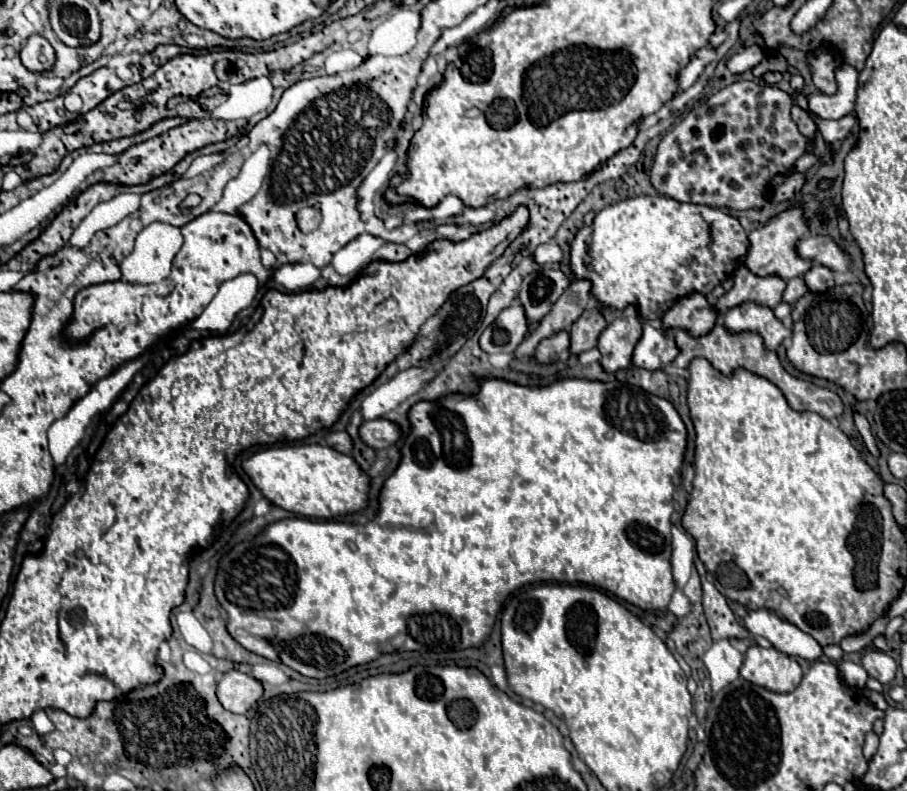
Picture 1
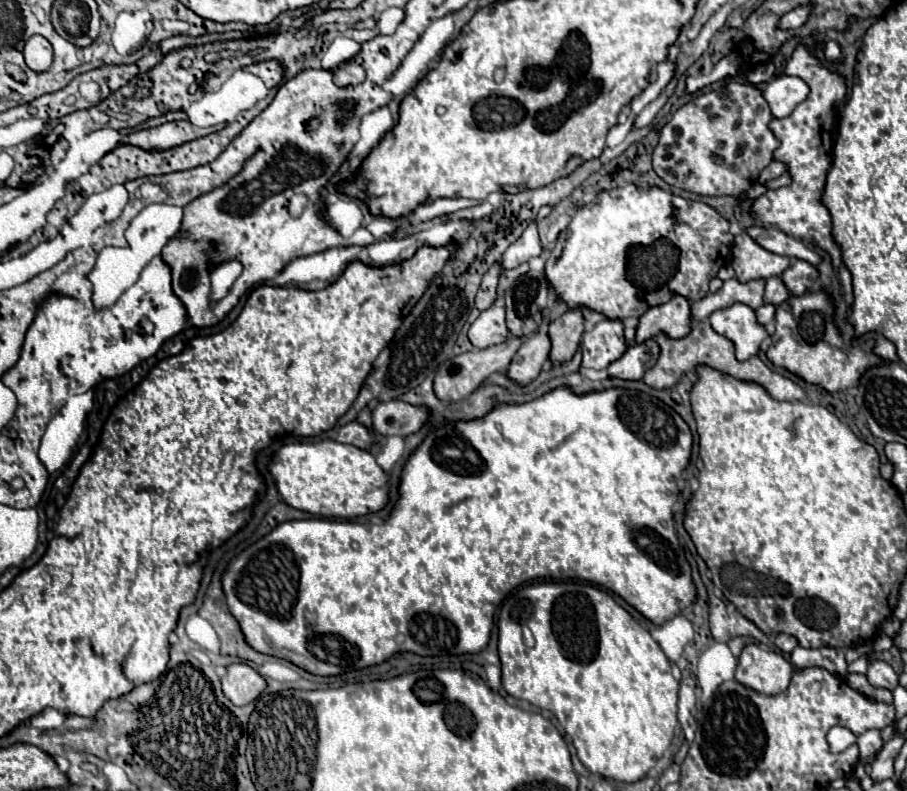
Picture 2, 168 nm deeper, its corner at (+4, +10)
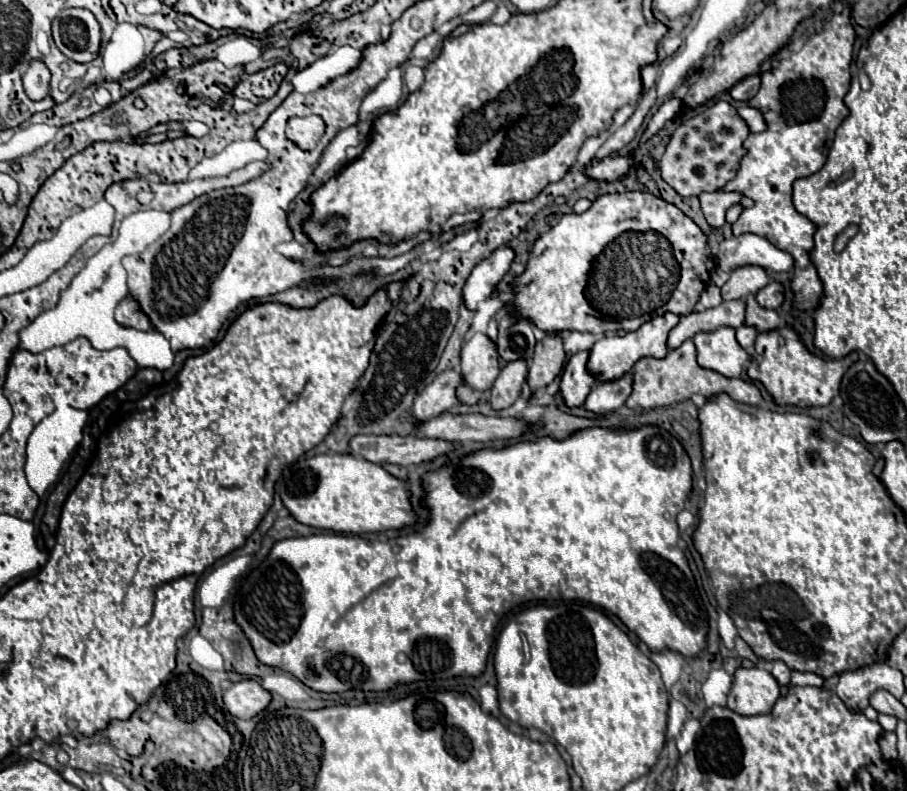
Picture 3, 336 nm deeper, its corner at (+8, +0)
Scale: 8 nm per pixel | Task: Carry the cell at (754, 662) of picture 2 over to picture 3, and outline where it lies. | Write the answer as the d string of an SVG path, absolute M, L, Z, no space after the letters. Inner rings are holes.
M759 667L737 669L733 689L727 697L727 707L739 715L765 715L779 699L775 677Z

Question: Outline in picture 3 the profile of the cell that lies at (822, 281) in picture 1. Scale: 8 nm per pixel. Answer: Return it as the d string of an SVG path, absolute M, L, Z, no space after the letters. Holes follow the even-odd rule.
M769 281L767 287L763 287L757 295L755 301L765 307L765 309L777 309L783 303L783 289L777 281Z

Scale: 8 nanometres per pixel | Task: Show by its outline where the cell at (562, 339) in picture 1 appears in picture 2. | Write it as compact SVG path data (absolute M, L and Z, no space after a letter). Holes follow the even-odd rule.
M547 331L533 333L515 353L507 375L517 383L527 385L539 375L543 363L549 359L549 351L551 351L551 339Z

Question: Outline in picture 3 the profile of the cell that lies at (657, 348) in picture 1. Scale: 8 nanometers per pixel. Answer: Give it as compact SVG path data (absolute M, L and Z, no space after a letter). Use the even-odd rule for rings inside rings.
M627 373L617 381L597 383L595 387L591 387L591 393L587 395L583 407L595 415L607 415L623 407L629 393L631 393L631 375Z

